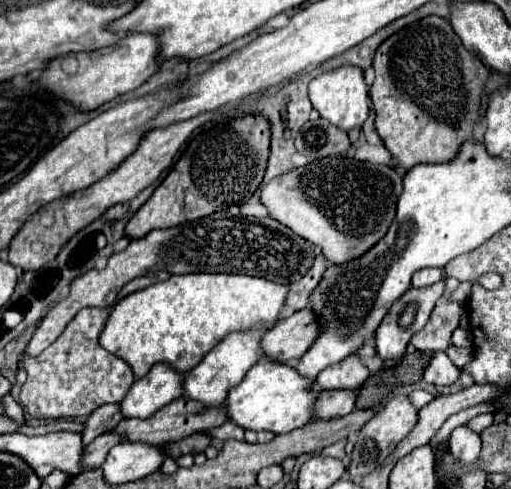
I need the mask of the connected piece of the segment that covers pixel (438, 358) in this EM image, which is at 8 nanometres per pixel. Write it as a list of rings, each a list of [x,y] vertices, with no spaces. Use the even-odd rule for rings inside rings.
[[[436,352],[430,358],[430,364],[424,370],[424,380],[436,386],[448,386],[454,384],[460,376],[460,370],[450,362],[446,352]]]

